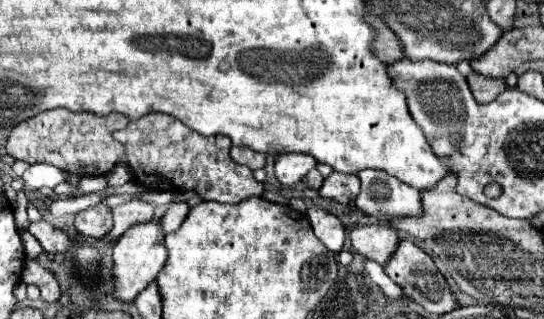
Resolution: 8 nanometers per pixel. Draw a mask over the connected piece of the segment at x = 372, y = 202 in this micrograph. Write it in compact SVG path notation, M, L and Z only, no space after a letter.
M377 169L361 171L357 177L361 179L361 193L355 203L363 213L377 219L383 219L381 215L421 215L421 199L417 189Z

